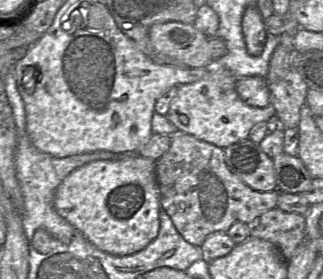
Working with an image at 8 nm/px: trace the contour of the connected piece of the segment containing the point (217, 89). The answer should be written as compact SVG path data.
M208 69L210 77L194 83L177 86L175 97L165 115L177 131L219 148L249 138L252 127L275 115L271 105L258 108L245 104L235 90L237 78L227 69Z

